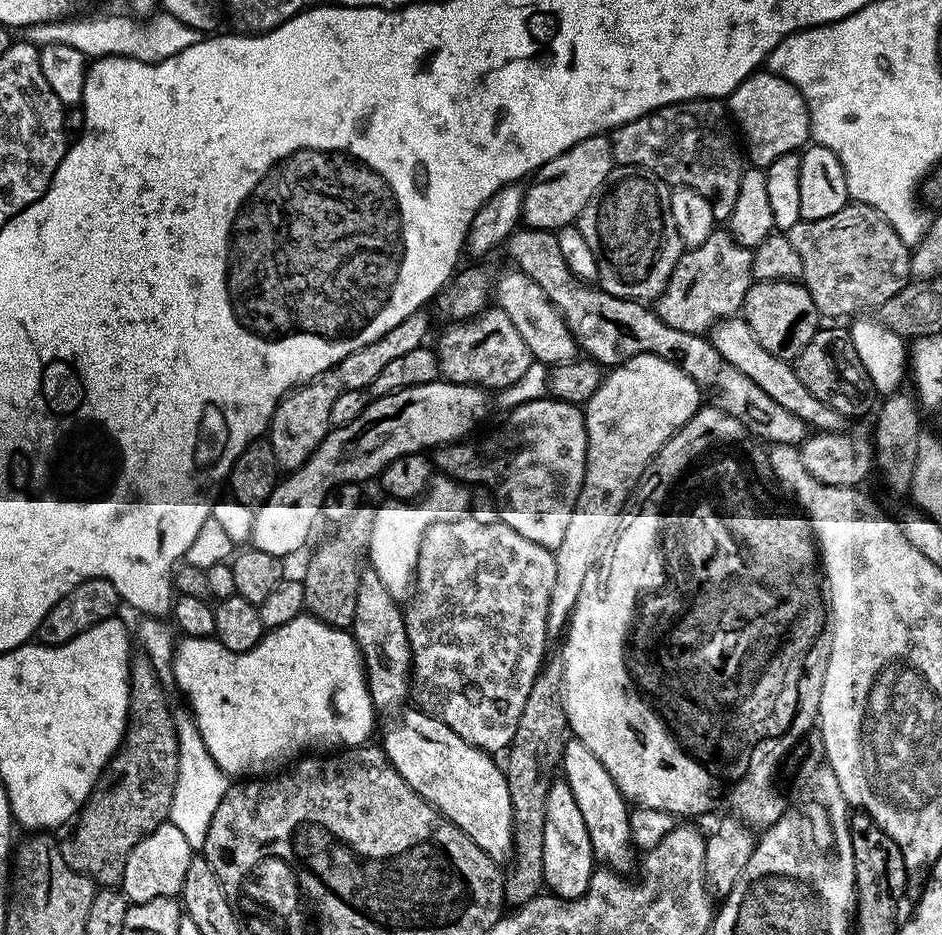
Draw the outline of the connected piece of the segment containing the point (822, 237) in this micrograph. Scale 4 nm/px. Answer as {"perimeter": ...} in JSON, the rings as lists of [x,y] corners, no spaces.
{"perimeter":[[[849,202],[842,210],[838,210],[838,214],[830,214],[830,218],[801,220],[787,235],[794,250],[798,250],[802,257],[802,283],[814,298],[814,306],[818,306],[821,317],[824,318],[855,317],[857,314],[867,313],[864,312],[867,308],[877,310],[908,285],[912,276],[912,252],[909,245],[902,242],[894,226],[890,226],[890,222],[881,212],[865,204]]]}

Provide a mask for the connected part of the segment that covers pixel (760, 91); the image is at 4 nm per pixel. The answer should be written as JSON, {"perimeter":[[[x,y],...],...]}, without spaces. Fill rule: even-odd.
{"perimeter":[[[767,70],[757,71],[742,81],[728,97],[728,108],[742,126],[746,156],[753,167],[767,169],[785,154],[803,149],[811,137],[808,107],[800,91]]]}

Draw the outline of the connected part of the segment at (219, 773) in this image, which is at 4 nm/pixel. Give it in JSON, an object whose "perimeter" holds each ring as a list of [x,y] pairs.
{"perimeter":[[[187,711],[175,713],[176,737],[178,738],[178,778],[174,782],[174,798],[170,802],[168,820],[182,832],[193,850],[203,849],[206,834],[210,830],[210,818],[218,810],[218,802],[230,787],[230,777],[210,758],[206,742],[198,730],[195,719]]]}

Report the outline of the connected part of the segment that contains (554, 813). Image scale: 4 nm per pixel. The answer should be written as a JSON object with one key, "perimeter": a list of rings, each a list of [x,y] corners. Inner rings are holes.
{"perimeter":[[[563,778],[553,780],[550,794],[546,794],[546,834],[542,862],[544,882],[551,895],[559,896],[562,900],[576,900],[587,894],[594,871],[592,843],[586,830],[586,818],[582,818],[582,810],[578,810],[578,802],[574,802],[574,793]]]}

